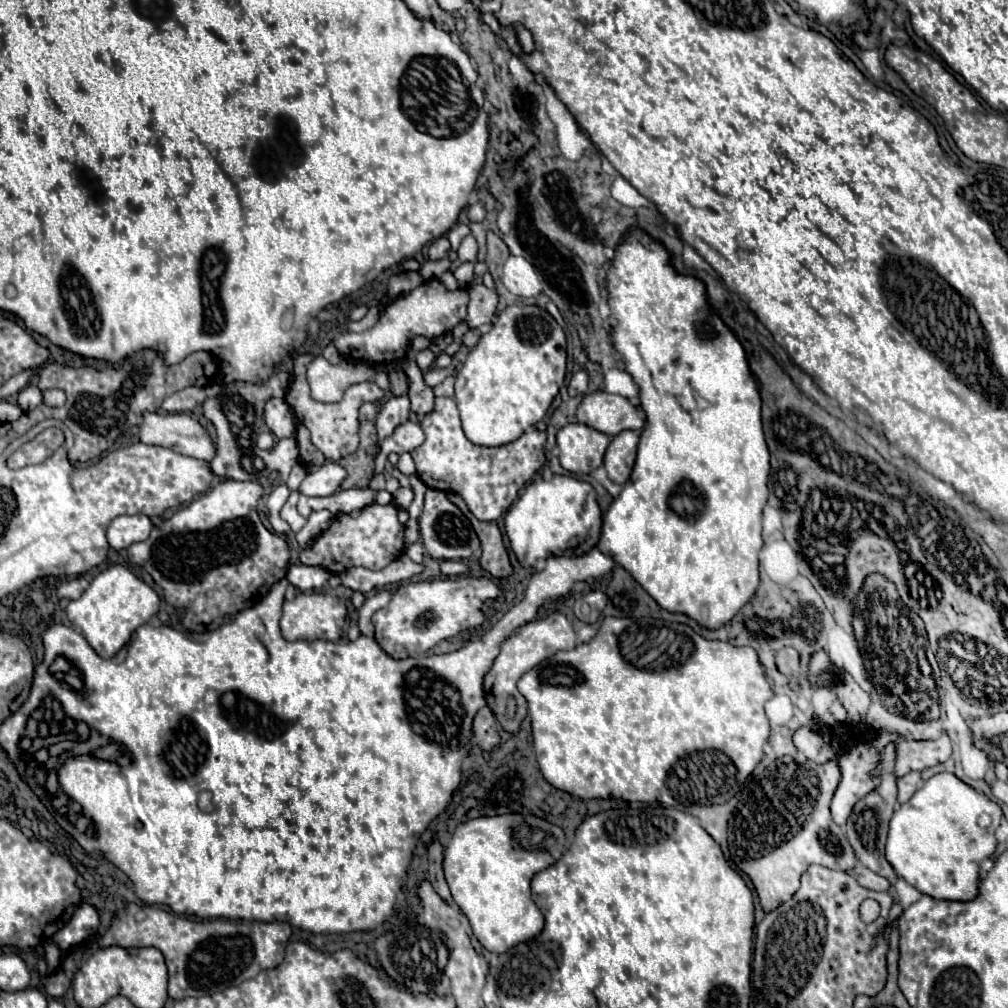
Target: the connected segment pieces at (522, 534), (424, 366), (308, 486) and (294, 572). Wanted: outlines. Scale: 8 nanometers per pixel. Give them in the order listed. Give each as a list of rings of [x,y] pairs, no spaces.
[[[553,476],[551,480],[531,482],[519,500],[505,514],[505,532],[519,562],[529,568],[549,556],[581,556],[595,548],[601,534],[601,510],[591,484],[571,478]]]
[[[426,348],[417,354],[415,359],[421,371],[425,372],[433,364],[435,354],[429,348]]]
[[[325,462],[321,468],[311,470],[305,476],[299,492],[305,496],[331,496],[335,490],[339,490],[345,476],[345,468],[335,462]]]
[[[293,564],[287,572],[289,584],[299,588],[301,592],[305,590],[319,590],[327,580],[329,572],[321,566],[305,566],[305,564]]]

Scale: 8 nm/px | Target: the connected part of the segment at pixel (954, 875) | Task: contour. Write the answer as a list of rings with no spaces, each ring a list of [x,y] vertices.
[[[935,774],[907,802],[899,802],[889,820],[885,858],[897,876],[921,894],[955,902],[973,900],[979,862],[995,852],[995,830],[1001,818],[1001,808],[983,792],[967,786],[955,774]]]

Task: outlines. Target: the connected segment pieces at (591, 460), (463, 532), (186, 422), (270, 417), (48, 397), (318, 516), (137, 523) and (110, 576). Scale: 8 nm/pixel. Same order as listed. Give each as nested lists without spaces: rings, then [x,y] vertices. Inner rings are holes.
[[[575,422],[557,432],[557,446],[561,450],[559,462],[565,470],[573,474],[589,474],[603,464],[609,436]]]
[[[427,488],[425,492],[425,508],[419,516],[419,534],[429,556],[437,560],[465,560],[481,548],[479,538],[465,514],[445,496],[445,492],[433,488]]]
[[[143,412],[139,438],[143,444],[171,448],[179,454],[207,462],[211,462],[215,456],[215,444],[207,430],[187,414],[161,416],[155,412]]]
[[[269,400],[265,404],[265,422],[269,430],[281,440],[281,438],[295,438],[297,420],[293,410],[285,400]]]
[[[51,388],[51,390],[45,390],[43,392],[43,402],[47,406],[63,406],[65,404],[65,392],[63,390],[57,390],[57,388]]]
[[[319,510],[319,512],[313,512],[309,518],[307,518],[307,524],[297,532],[297,542],[301,548],[309,546],[309,542],[313,542],[313,538],[317,538],[323,530],[329,528],[329,522],[333,520],[333,514],[329,510]]]
[[[145,514],[135,516],[117,516],[107,530],[107,542],[111,548],[121,550],[129,548],[133,542],[143,542],[149,538],[153,524]]]
[[[109,566],[101,574],[97,574],[91,586],[81,594],[77,600],[69,600],[65,614],[73,626],[77,626],[91,648],[101,658],[111,658],[125,646],[135,628],[145,624],[153,614],[159,610],[159,596],[151,586],[139,580],[131,570],[125,566]]]

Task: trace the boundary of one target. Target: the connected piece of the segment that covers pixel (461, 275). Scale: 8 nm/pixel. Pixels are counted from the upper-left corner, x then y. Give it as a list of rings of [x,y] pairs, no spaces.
[[[463,262],[463,264],[453,272],[453,276],[457,278],[459,288],[465,290],[465,288],[471,284],[471,280],[473,280],[473,262]]]

